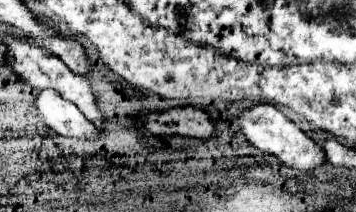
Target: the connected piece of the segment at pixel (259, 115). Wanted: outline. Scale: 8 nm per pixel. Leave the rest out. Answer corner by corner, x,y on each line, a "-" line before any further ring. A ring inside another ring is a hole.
258,104
258,106
242,112
234,120
240,124
242,134
248,138
250,144
260,148
264,154
276,156
282,164
286,164
290,168
298,168
302,172
310,172
316,166
322,166
322,164
328,162
326,160
326,152
322,150
322,144
318,144
310,136
306,136
290,118
286,118
272,104

